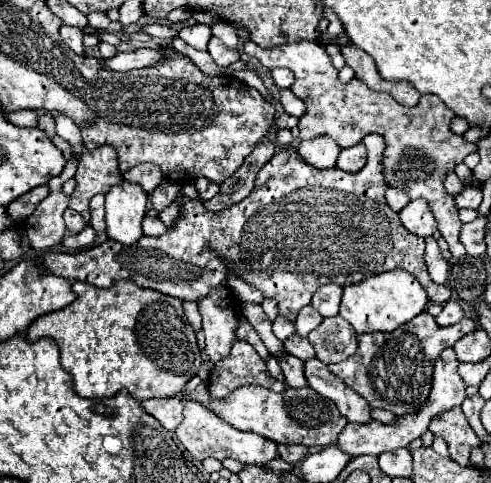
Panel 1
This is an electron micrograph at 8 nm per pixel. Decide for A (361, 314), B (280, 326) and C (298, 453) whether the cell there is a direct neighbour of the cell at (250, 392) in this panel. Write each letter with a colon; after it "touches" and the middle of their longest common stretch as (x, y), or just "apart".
A: apart
B: apart
C: touches (293, 444)

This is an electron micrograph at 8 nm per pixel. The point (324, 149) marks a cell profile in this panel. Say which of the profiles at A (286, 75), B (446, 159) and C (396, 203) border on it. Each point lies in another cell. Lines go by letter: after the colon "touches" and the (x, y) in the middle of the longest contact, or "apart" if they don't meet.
A: apart
B: touches (322, 135)
C: apart

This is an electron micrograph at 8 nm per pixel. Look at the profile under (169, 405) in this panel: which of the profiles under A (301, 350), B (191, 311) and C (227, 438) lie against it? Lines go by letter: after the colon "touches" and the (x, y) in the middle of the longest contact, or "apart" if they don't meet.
A: apart
B: apart
C: touches (182, 416)

